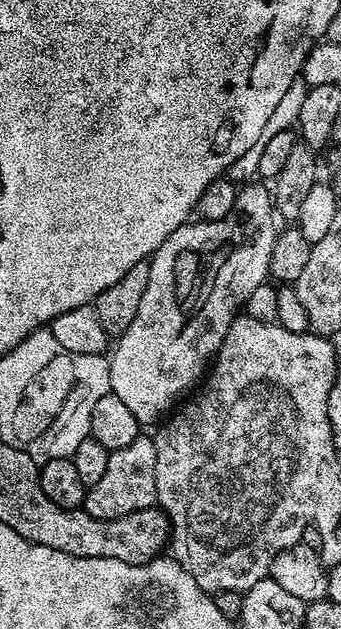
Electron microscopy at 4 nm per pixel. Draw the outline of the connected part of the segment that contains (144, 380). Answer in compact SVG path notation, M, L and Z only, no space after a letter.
M245 183L238 188L235 207L223 219L197 219L178 227L149 261L147 292L139 303L139 315L135 315L131 327L116 338L109 363L110 390L143 425L159 418L183 391L202 380L231 323L244 310L245 300L255 287L266 284L270 276L272 247L279 234L279 226L273 222L274 194L255 184Z

